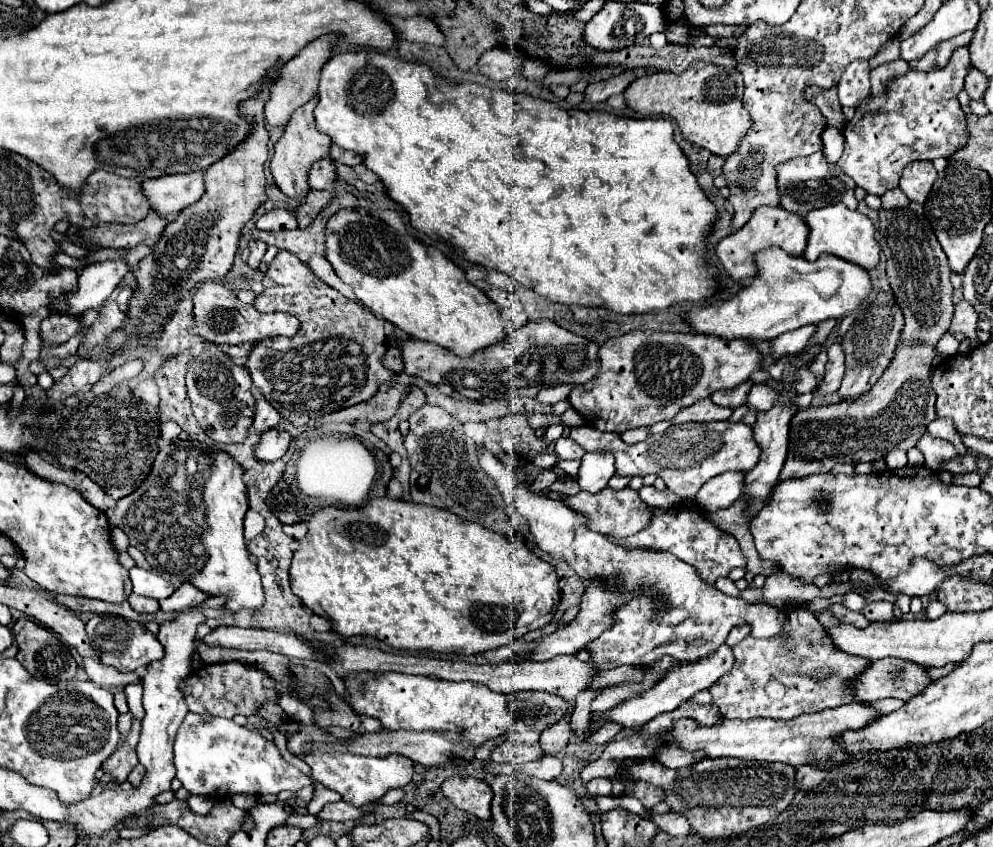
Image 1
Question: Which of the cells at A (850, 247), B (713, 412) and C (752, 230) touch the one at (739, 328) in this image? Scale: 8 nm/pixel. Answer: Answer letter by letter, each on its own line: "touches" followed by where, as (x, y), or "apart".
A: touches (836, 256)
B: apart
C: touches (764, 250)

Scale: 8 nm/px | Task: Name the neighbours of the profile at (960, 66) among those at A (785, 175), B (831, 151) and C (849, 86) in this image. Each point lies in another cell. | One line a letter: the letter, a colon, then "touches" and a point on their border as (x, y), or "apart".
A: touches (846, 174)
B: touches (843, 145)
C: touches (861, 101)

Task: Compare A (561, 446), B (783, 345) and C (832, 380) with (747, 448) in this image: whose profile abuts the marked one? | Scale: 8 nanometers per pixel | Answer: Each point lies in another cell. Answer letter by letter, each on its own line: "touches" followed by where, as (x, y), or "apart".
A: touches (577, 442)
B: apart
C: apart

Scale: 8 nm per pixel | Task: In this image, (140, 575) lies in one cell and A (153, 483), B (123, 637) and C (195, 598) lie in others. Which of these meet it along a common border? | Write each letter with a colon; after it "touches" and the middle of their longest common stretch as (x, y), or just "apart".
A: touches (161, 574)
B: apart
C: touches (167, 596)

